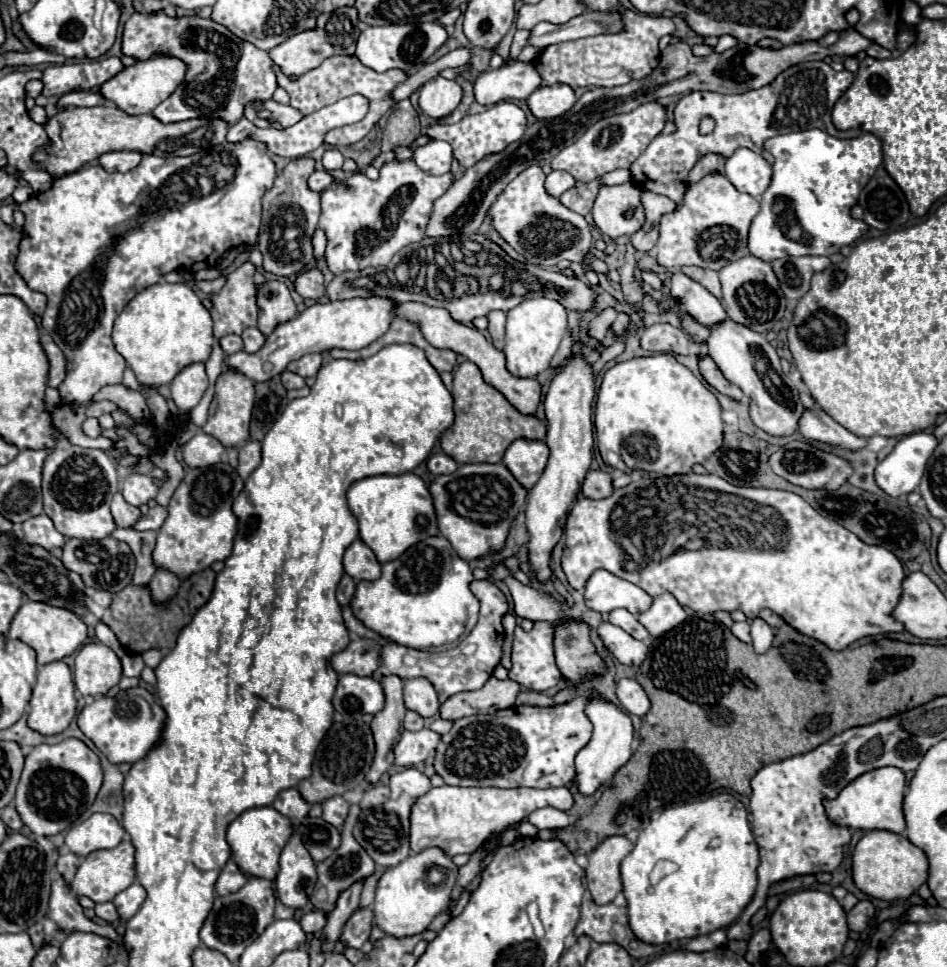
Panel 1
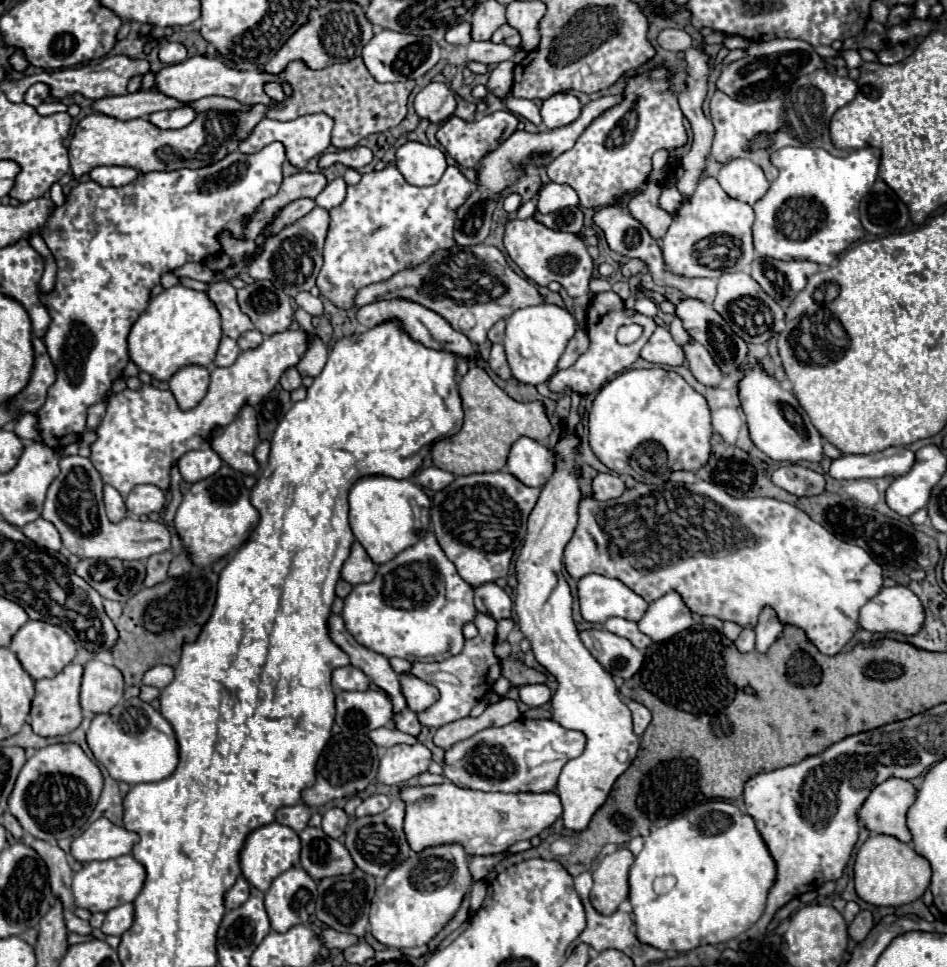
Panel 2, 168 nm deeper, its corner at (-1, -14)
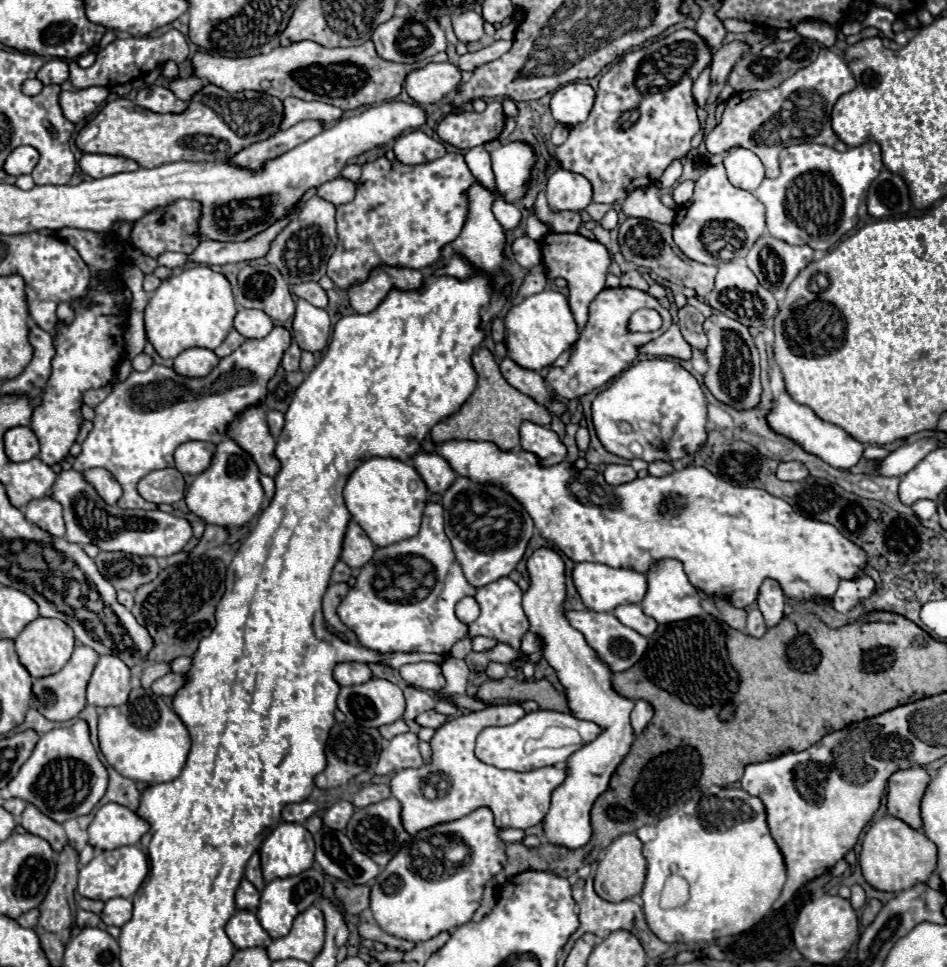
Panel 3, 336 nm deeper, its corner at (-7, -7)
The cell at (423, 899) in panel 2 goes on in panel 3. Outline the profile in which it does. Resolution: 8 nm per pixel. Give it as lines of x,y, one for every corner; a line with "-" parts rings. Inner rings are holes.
486,807
476,809
458,821
442,823
418,833
392,857
372,885
370,909
378,927
388,935
420,943
468,923
480,905
486,881
494,877
506,861
504,849
506,845
498,839
492,811
-
446,839
458,839
468,847
468,855
462,863
452,863
444,857
442,843

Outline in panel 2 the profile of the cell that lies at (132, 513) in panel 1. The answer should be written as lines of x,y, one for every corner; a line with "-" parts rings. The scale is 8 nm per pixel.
104,486
104,506
106,506
106,516
114,522
122,520
122,516
126,516
126,506
122,496
112,488
112,486

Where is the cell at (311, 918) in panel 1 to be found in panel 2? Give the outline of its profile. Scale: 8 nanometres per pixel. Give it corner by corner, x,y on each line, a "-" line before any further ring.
326,928
326,930
322,932
320,940
322,940
324,946
328,946
328,948
340,948
340,950
344,950
344,948
360,942
358,936
354,936
354,934
342,934
342,932
336,932
336,930
332,930
332,928

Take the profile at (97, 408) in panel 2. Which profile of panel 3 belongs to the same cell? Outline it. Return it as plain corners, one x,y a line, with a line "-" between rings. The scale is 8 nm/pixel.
104,385
100,389
90,389
84,393
84,403
88,407
96,407
100,401
104,401
104,397
108,397
110,391
112,391
112,385

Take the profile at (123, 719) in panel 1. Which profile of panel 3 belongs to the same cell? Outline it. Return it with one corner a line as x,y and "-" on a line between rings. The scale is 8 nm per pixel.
132,689
128,705
106,707
98,719
98,741
106,761
132,781
164,783
180,775
190,753
190,735
180,717
150,689

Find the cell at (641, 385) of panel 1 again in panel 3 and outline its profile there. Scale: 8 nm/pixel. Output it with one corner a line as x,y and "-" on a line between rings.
642,359
622,371
592,401
592,423
606,451
614,453
614,443
628,445
630,435
638,437
640,429
652,429
650,445
666,451
670,461
692,455
706,445
706,397
700,383
678,363
670,359

